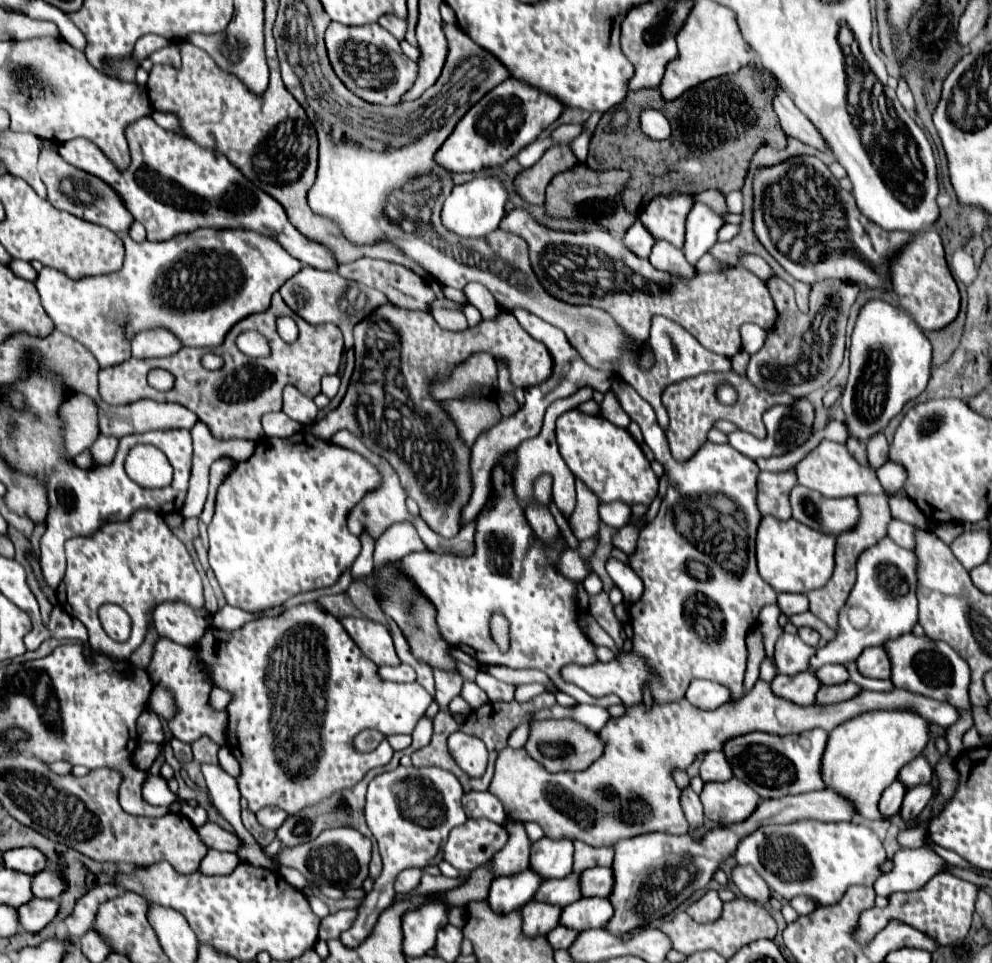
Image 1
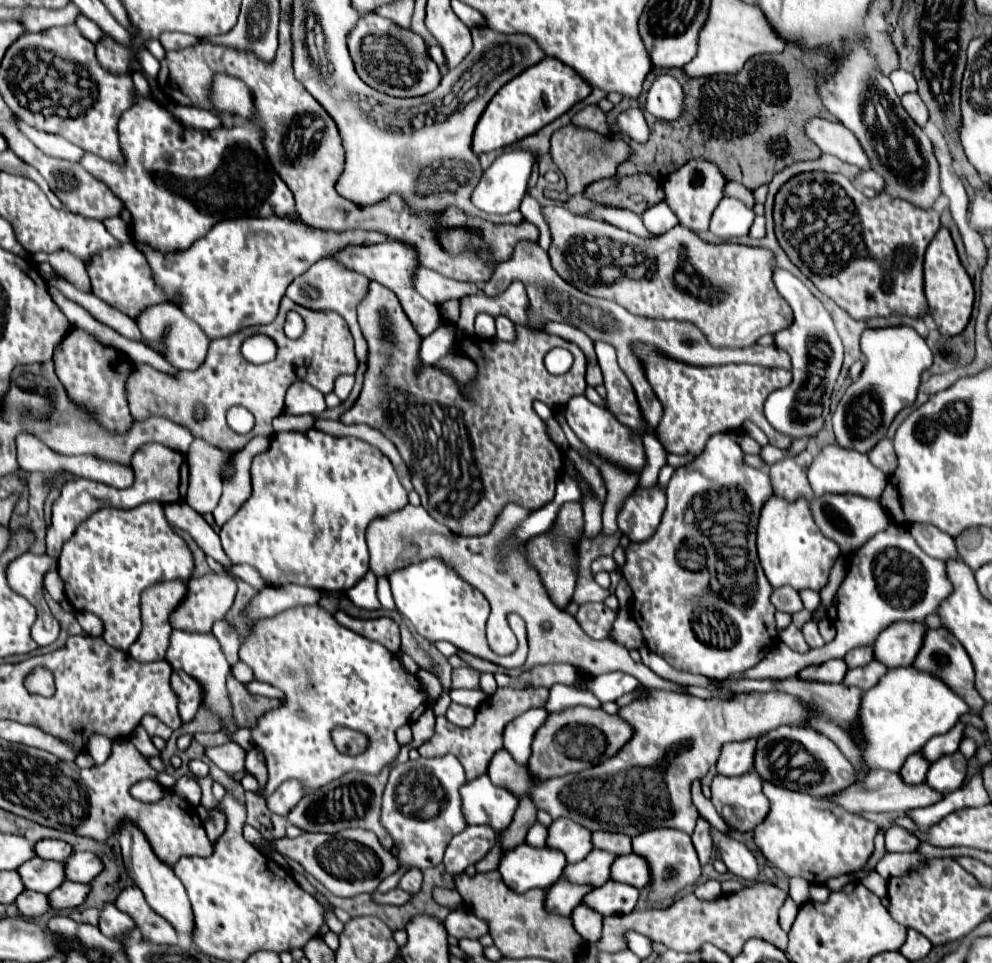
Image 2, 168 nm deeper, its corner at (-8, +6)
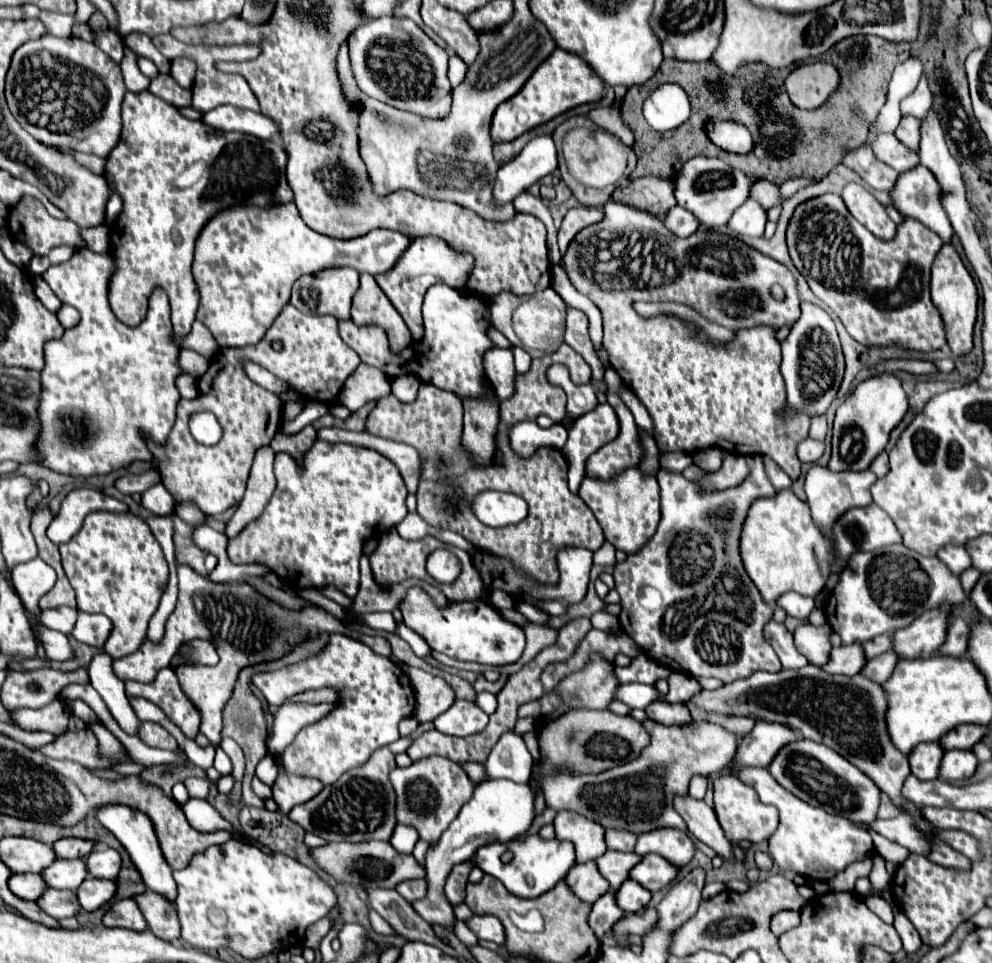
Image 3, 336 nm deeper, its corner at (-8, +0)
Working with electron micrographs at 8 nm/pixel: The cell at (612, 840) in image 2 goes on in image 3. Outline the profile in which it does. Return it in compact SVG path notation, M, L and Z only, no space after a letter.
M606 831L606 845L614 851L634 851L636 835L630 831Z

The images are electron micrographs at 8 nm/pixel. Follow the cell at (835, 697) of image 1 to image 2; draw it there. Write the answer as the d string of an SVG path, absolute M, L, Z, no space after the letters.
M870 661L866 667L848 671L842 683L848 687L858 687L862 691L868 691L880 681L880 677L884 677L884 673L886 673L884 665L880 665L878 661Z

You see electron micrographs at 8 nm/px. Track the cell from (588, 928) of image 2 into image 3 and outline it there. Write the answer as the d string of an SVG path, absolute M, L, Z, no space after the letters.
M608 891L604 893L592 907L592 913L588 917L590 927L596 931L598 939L602 939L606 935L606 931L618 923L626 913L620 911L620 907L616 907L616 891Z

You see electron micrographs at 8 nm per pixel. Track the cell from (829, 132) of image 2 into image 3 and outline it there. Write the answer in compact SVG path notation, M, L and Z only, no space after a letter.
M858 147L858 149L850 151L842 163L846 167L854 169L874 189L892 191L892 187L896 185L898 173L892 171L892 167L888 167L880 159L876 159L876 155L870 147Z

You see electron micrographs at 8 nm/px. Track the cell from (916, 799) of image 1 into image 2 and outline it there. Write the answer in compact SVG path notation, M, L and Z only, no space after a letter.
M960 751L946 755L930 765L926 785L932 785L932 789L938 793L952 793L962 785L966 777L966 765L968 761Z

